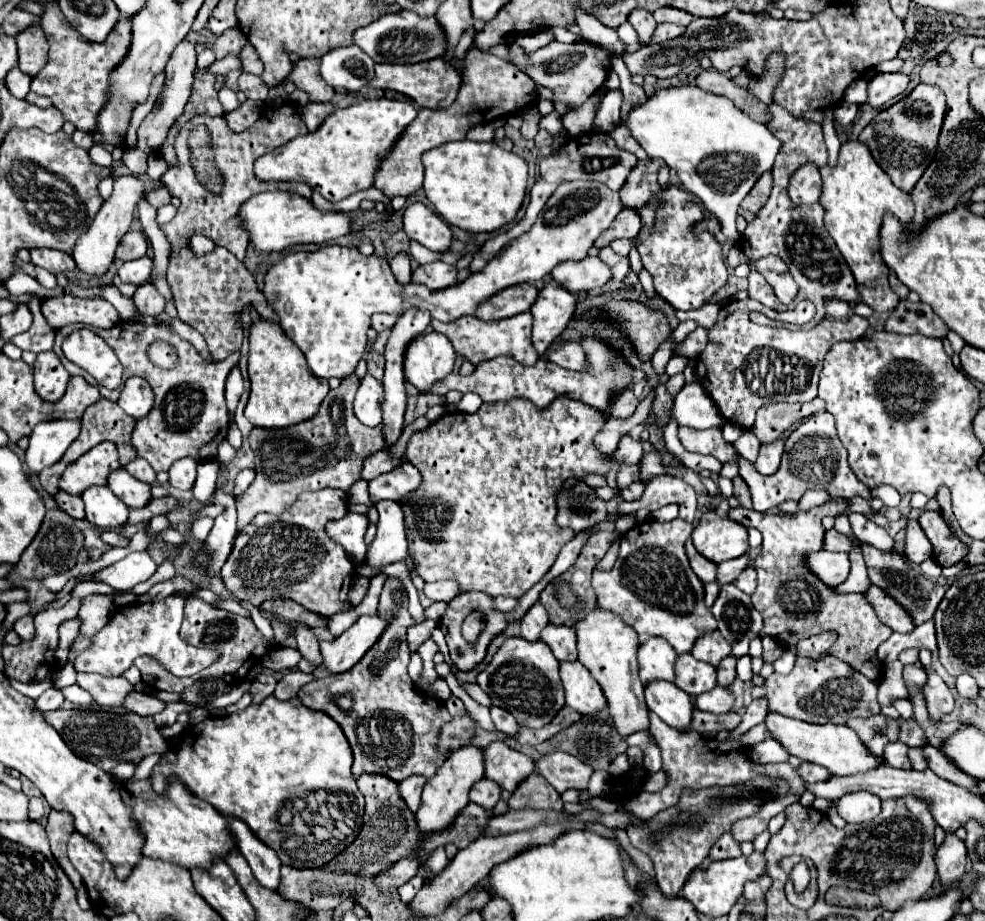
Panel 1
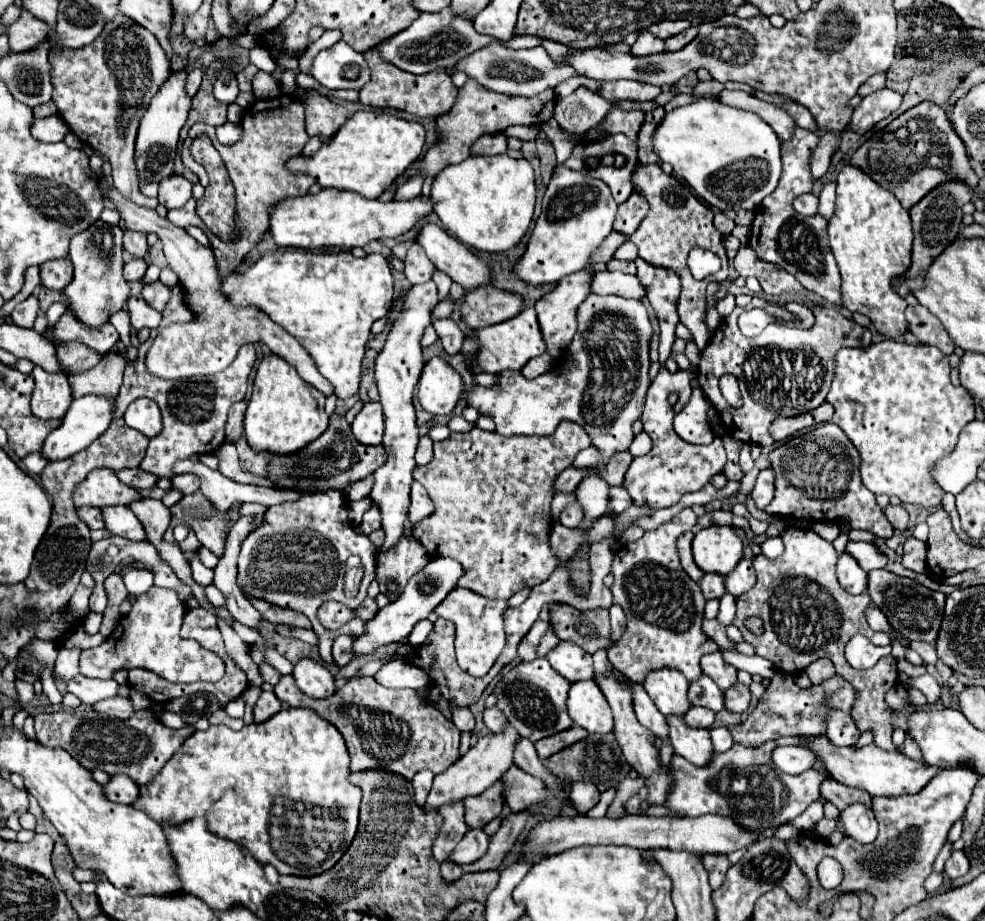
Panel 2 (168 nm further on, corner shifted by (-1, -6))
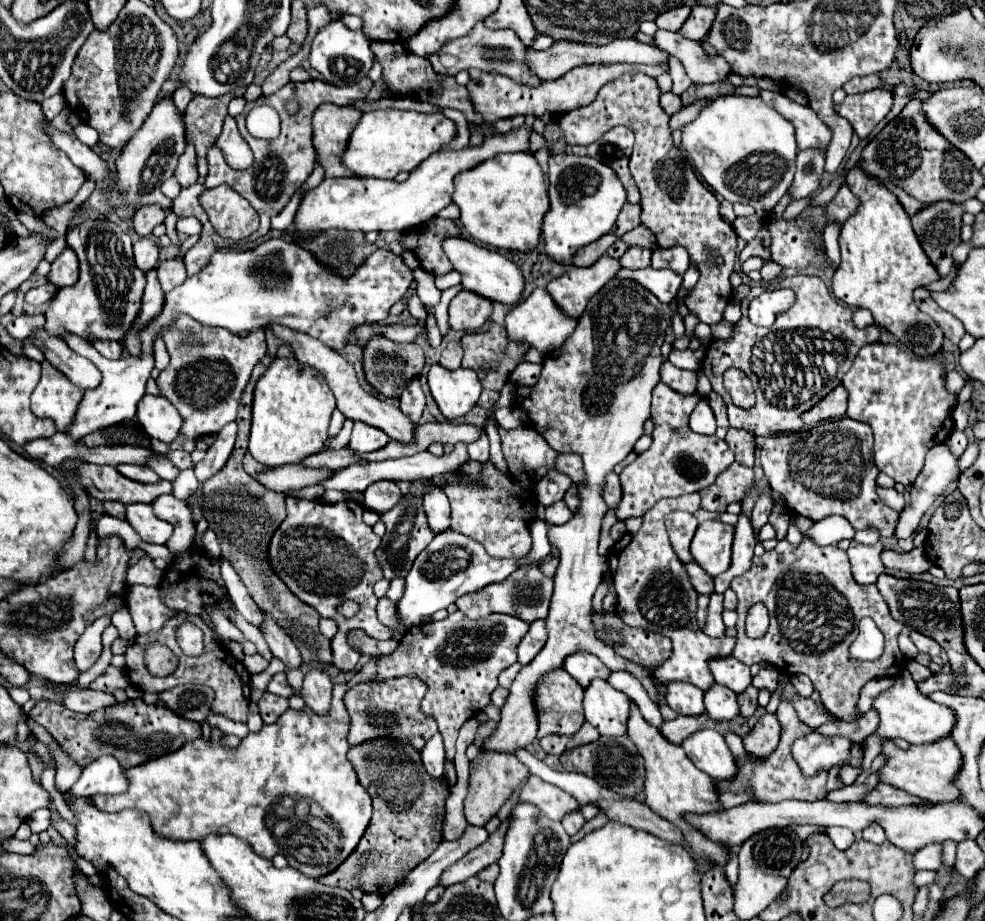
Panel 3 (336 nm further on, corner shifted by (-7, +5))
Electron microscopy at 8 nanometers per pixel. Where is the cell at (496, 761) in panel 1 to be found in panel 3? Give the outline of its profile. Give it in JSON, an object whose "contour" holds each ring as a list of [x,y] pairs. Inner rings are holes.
{"contour":[[[530,776],[530,780],[522,786],[520,802],[538,806],[550,820],[562,820],[566,814],[580,810],[580,804],[574,796],[540,780],[538,776]]]}

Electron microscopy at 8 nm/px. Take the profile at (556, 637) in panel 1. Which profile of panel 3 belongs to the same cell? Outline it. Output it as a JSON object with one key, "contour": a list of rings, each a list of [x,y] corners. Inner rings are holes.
{"contour":[[[576,652],[576,654],[568,656],[568,660],[564,662],[564,670],[568,674],[572,674],[574,680],[582,688],[588,688],[588,684],[594,678],[608,680],[608,676],[610,676],[610,670],[594,654],[588,654],[588,652]]]}

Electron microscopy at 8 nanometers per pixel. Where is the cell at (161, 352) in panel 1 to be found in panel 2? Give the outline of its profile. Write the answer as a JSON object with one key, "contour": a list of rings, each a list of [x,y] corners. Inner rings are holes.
{"contour":[[[110,189],[108,197],[116,203],[116,209],[120,211],[120,217],[124,219],[128,229],[144,231],[144,233],[154,231],[160,237],[168,267],[178,275],[184,303],[194,315],[190,323],[172,324],[165,327],[154,339],[146,355],[146,369],[152,375],[158,375],[162,379],[186,379],[194,375],[214,375],[214,373],[224,371],[234,361],[242,345],[262,341],[270,347],[270,351],[274,351],[276,355],[286,359],[290,365],[294,365],[306,383],[314,385],[324,395],[332,393],[332,385],[318,373],[310,355],[302,349],[302,345],[288,331],[278,327],[278,323],[268,319],[268,315],[262,315],[262,311],[258,311],[256,307],[230,307],[230,301],[226,301],[226,295],[222,295],[224,277],[216,269],[216,257],[210,247],[200,245],[194,237],[186,233],[186,229],[172,225],[166,217],[160,217],[156,211],[134,205],[130,199],[122,197],[116,189]]]}

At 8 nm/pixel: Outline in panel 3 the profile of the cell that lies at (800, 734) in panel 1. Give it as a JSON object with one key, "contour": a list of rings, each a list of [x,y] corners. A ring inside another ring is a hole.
{"contour":[[[952,738],[938,740],[936,744],[922,744],[912,746],[908,750],[900,750],[894,742],[884,742],[882,752],[886,754],[888,762],[880,772],[880,778],[896,788],[902,788],[914,796],[920,796],[932,804],[942,802],[956,802],[960,798],[960,790],[956,788],[956,776],[960,774],[960,748]]]}

